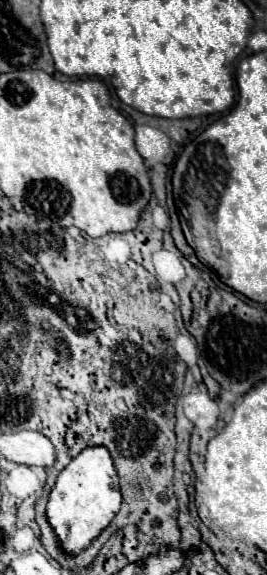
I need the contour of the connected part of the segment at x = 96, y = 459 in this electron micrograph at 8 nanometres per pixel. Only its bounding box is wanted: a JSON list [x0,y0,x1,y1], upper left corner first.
[47,446,121,556]

